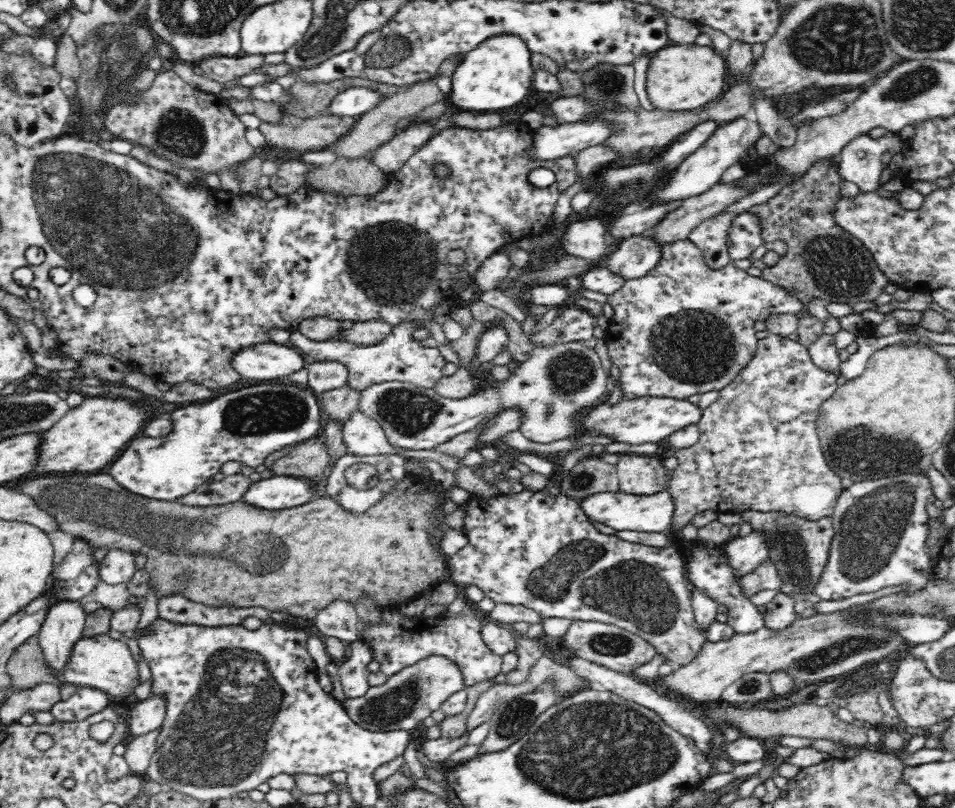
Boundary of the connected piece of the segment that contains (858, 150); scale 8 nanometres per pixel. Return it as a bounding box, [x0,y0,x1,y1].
[837,133,905,192]

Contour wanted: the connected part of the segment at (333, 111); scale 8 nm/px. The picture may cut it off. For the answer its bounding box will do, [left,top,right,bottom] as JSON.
[326,86,384,119]

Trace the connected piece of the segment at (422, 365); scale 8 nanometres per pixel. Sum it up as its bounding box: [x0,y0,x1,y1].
[289,321,445,391]

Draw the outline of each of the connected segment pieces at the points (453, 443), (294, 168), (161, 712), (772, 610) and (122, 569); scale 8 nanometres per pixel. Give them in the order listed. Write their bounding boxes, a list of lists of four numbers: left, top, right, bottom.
[[434,413,498,463],[270,161,312,195],[127,696,165,739],[763,590,798,632],[98,550,134,585]]

